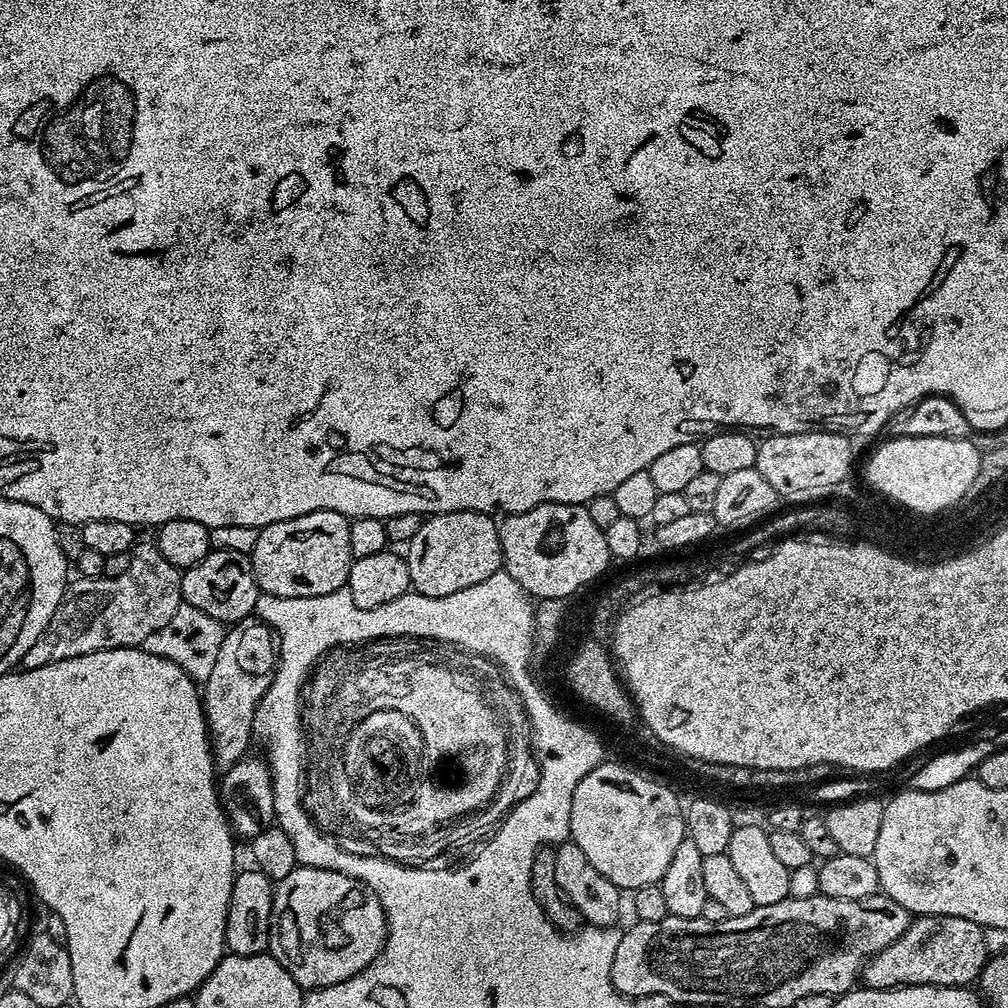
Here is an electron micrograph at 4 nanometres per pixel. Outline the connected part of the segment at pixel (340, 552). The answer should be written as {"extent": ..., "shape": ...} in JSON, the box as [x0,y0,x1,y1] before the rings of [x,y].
{"extent":[250,510,353,598],"shape":[[[322,510],[302,514],[298,518],[274,522],[260,529],[258,542],[254,542],[250,559],[256,584],[263,595],[278,598],[314,598],[322,594],[334,594],[347,585],[353,561],[350,550],[349,517],[338,514],[334,510]]]}

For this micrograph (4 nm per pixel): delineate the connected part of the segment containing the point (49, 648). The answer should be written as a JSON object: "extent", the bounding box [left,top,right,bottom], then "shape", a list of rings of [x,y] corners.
{"extent":[24,543,181,668],"shape":[[[137,543],[126,574],[107,578],[76,578],[69,583],[62,602],[50,618],[46,630],[26,650],[24,668],[37,668],[82,654],[101,652],[111,648],[134,648],[154,631],[162,629],[181,603],[181,569],[170,566],[157,550],[155,543]]]}

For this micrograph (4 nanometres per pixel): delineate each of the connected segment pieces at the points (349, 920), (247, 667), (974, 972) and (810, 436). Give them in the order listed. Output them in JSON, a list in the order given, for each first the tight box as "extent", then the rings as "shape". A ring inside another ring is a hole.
[{"extent":[268,866,388,990],"shape":[[[297,866],[290,870],[290,874],[286,875],[286,878],[275,881],[272,889],[272,917],[270,918],[270,934],[268,935],[268,952],[292,975],[294,982],[298,982],[301,988],[305,990],[325,988],[326,986],[334,986],[338,982],[346,982],[350,978],[354,978],[354,974],[366,970],[366,966],[370,966],[370,962],[374,962],[374,958],[378,958],[378,954],[383,950],[384,940],[387,937],[388,920],[384,916],[384,901],[379,900],[375,892],[366,887],[361,880],[350,878],[346,874],[342,874],[340,870]]]},{"extent":[202,615,277,770],"shape":[[[255,615],[238,621],[225,631],[214,670],[202,683],[204,721],[209,729],[215,730],[210,739],[217,769],[226,770],[249,755],[248,743],[252,744],[254,740],[255,708],[276,675],[277,651],[276,633]]]},{"extent":[862,916,990,988],"shape":[[[916,916],[908,929],[886,950],[864,963],[862,980],[870,988],[905,988],[906,986],[946,986],[963,988],[979,981],[980,971],[990,959],[986,930],[970,918],[957,916]]]},{"extent":[756,430,852,506],"shape":[[[817,430],[798,434],[768,434],[756,445],[756,469],[774,486],[781,501],[793,500],[796,506],[808,506],[819,496],[836,488],[852,468],[852,444],[844,432]]]}]

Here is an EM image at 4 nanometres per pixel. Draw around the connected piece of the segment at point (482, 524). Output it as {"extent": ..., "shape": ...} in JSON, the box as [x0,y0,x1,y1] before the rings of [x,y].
{"extent":[406,512,503,598],"shape":[[[437,512],[429,515],[418,534],[414,534],[414,538],[408,541],[406,559],[410,570],[410,582],[415,591],[430,598],[446,598],[446,594],[458,594],[478,582],[486,582],[490,574],[503,569],[500,529],[497,521],[486,512]]]}

